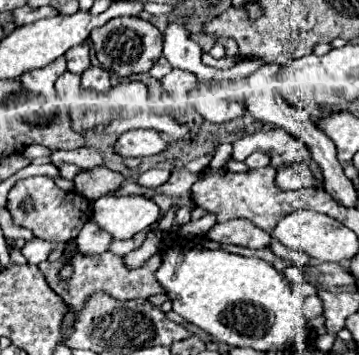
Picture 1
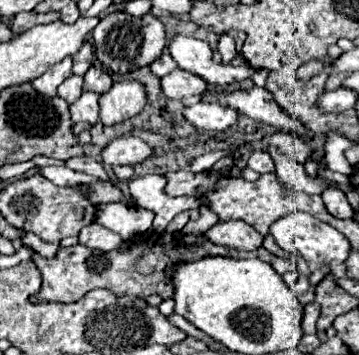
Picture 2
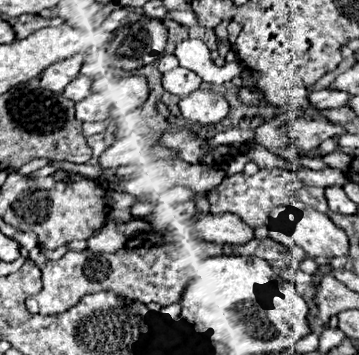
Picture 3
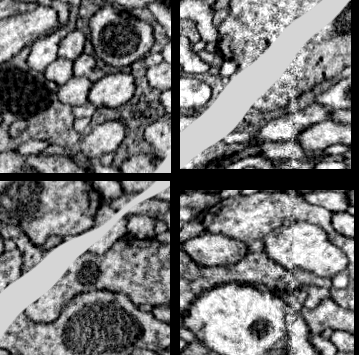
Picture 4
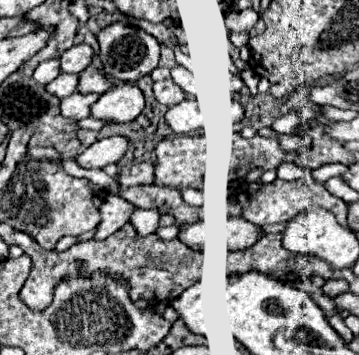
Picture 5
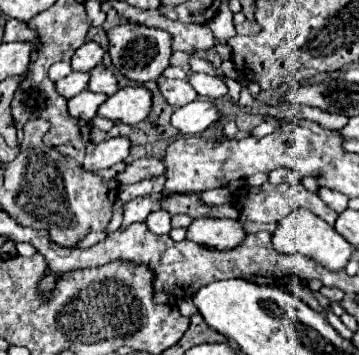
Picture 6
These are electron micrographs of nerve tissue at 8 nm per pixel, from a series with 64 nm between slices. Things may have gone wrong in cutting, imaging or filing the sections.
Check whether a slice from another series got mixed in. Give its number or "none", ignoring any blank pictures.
none

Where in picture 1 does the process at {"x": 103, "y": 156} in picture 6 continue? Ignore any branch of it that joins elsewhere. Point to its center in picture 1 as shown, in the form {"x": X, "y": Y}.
{"x": 138, "y": 143}

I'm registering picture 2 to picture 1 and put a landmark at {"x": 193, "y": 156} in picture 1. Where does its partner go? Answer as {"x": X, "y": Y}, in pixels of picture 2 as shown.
{"x": 191, "y": 161}

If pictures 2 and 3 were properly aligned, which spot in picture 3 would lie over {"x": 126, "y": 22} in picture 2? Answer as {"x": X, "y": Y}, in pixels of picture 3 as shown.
{"x": 132, "y": 21}

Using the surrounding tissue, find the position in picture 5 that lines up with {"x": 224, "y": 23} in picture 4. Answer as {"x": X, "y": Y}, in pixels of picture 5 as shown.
{"x": 258, "y": 38}

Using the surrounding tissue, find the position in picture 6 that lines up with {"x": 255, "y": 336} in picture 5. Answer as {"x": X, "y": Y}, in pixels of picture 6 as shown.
{"x": 246, "y": 337}

